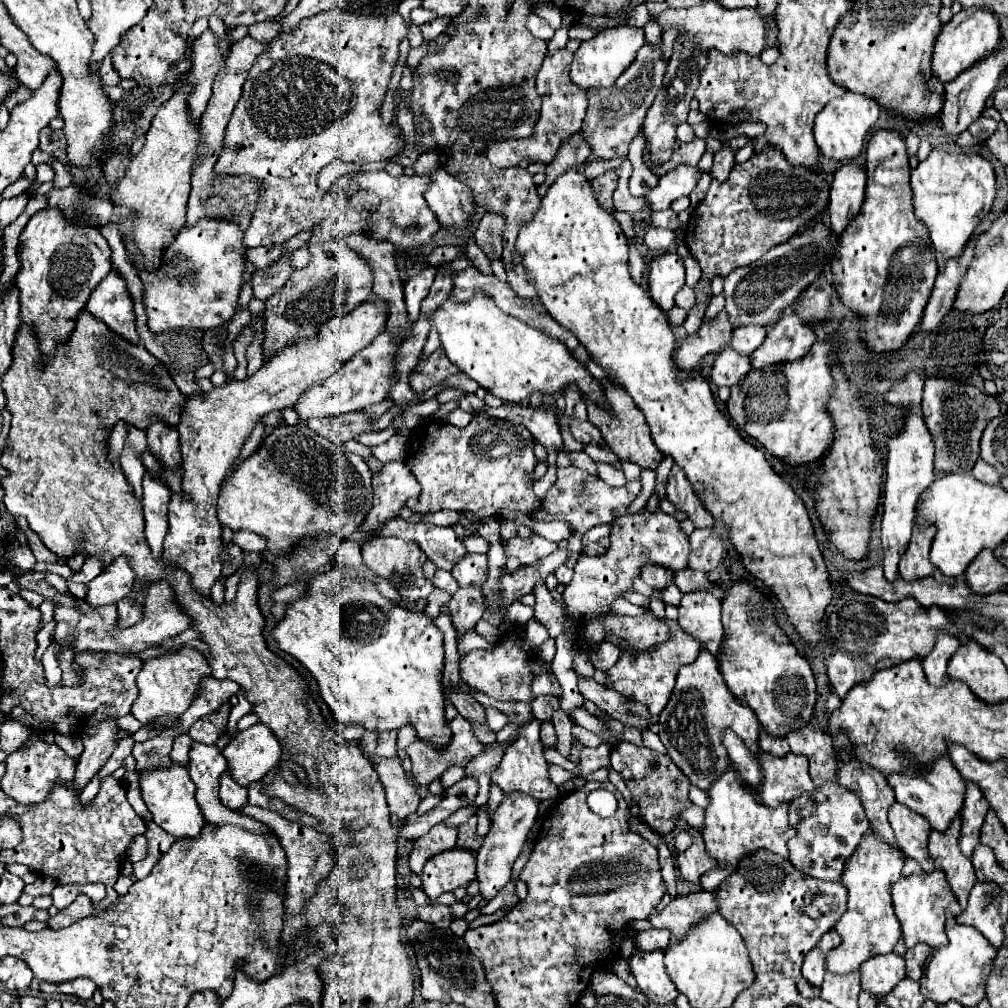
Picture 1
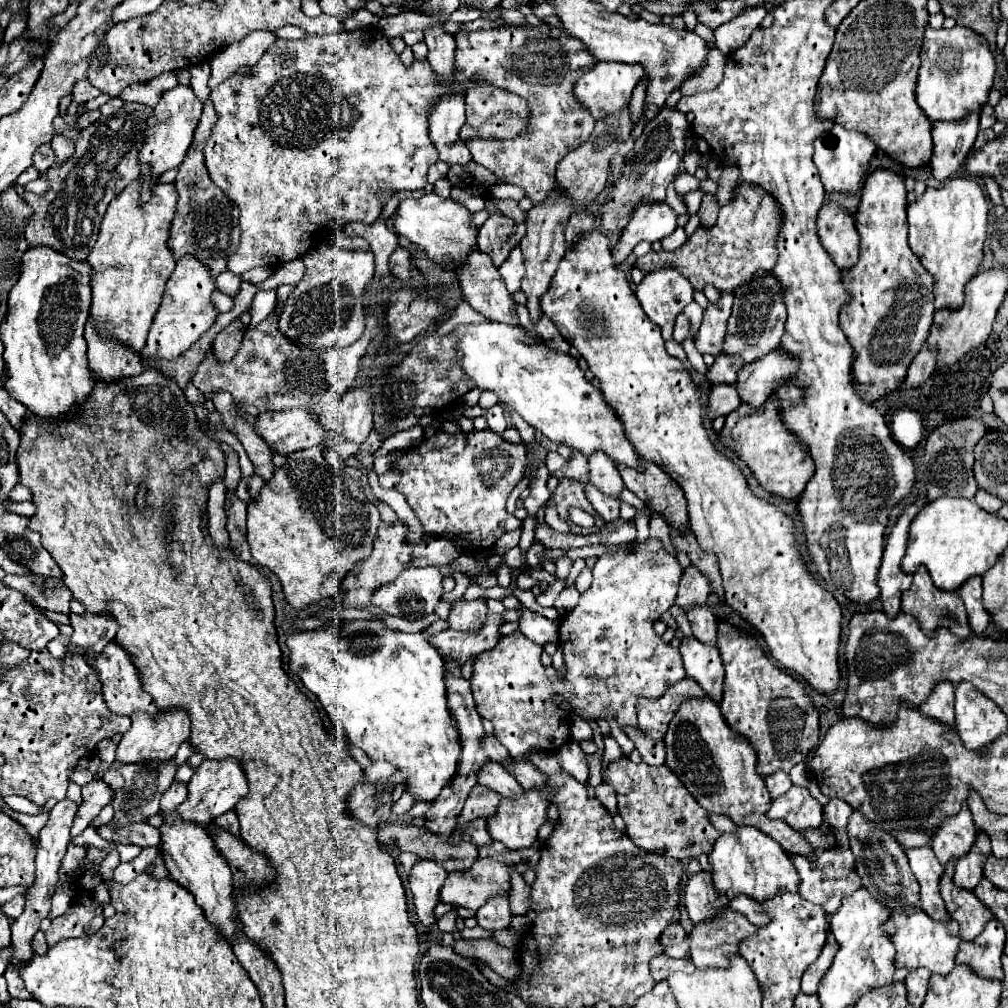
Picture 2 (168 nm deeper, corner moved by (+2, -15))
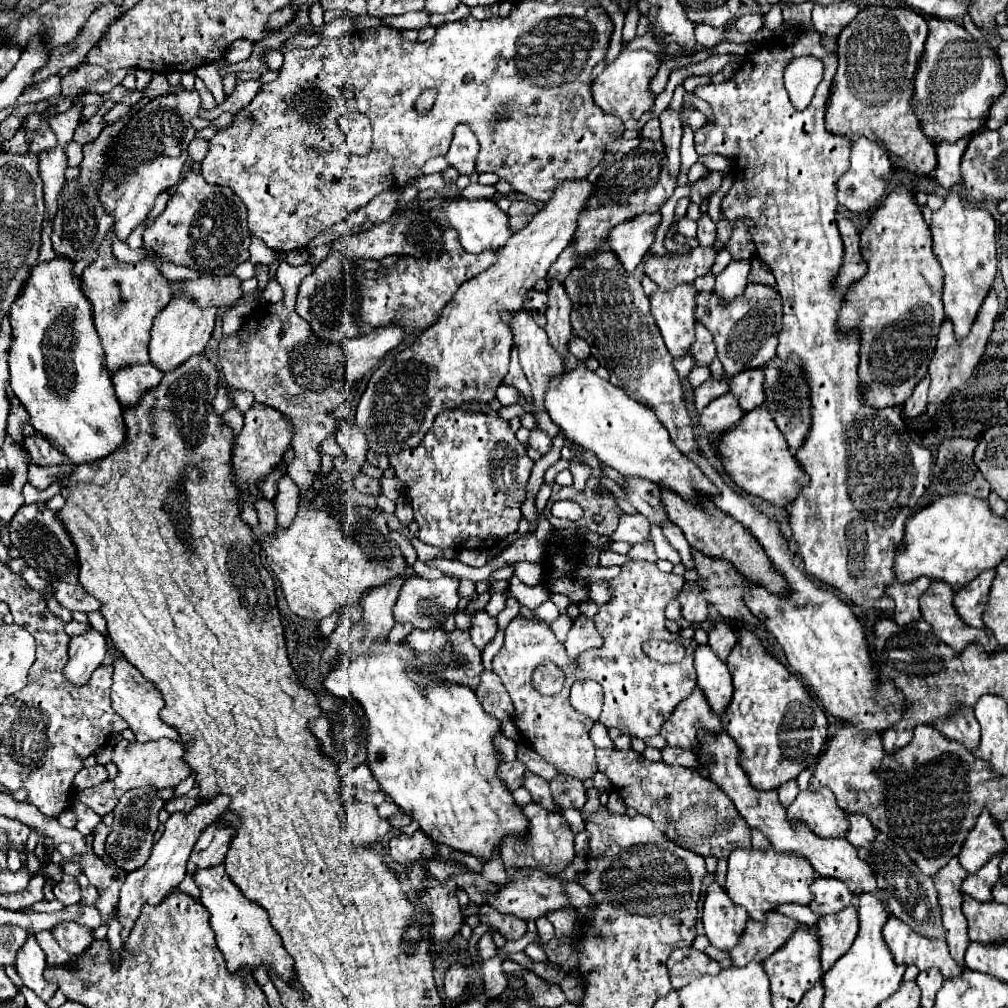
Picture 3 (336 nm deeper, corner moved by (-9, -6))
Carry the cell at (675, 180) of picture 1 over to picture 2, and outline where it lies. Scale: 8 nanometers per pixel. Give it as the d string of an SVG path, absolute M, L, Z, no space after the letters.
M655 203L655 207L635 207L619 241L611 249L615 265L621 267L639 241L655 243L671 235L675 227L677 227L677 213L667 203Z

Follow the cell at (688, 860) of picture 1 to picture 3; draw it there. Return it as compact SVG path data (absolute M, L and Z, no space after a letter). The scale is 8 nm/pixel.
M714 880L708 886L702 910L702 924L710 944L718 950L730 950L746 926L748 914L730 902L726 890Z

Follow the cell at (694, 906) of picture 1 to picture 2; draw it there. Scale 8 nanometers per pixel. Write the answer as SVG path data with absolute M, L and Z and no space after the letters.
M723 911L693 929L691 959L697 969L729 967L729 955L739 955L739 943L755 935L757 927L737 911Z

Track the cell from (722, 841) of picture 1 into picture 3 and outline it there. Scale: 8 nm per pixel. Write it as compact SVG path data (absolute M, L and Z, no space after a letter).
M772 846L766 850L760 848L736 848L728 856L728 876L726 876L726 892L734 904L746 908L752 920L764 920L764 914L778 904L784 902L798 902L808 904L812 894L808 886L816 878L814 868L806 858L790 852L776 852Z

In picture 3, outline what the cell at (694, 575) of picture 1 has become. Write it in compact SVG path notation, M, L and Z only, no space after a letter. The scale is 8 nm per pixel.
M712 620L712 630L708 632L708 644L714 648L718 658L726 660L730 650L734 648L736 640L738 640L738 634L732 630L730 624L726 624L722 620Z

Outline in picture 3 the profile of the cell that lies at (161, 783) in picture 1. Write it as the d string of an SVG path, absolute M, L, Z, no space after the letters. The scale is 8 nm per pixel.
M220 862L218 866L212 866L210 870L200 870L198 874L194 874L194 882L200 888L200 902L210 912L210 926L216 934L218 950L224 954L226 968L230 972L238 972L242 966L248 966L250 970L260 964L264 968L272 966L284 980L294 982L292 958L282 948L278 932L272 928L266 910L262 910L262 906L258 906L256 902L248 900L238 890L238 886L234 886L230 876L226 874L224 864Z

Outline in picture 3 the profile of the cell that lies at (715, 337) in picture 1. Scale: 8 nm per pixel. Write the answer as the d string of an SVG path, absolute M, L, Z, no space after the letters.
M732 260L726 266L726 270L716 276L716 288L714 288L714 292L718 294L722 306L726 306L726 302L732 302L734 298L742 296L742 290L748 284L748 280L746 280L748 270L750 270L750 260L746 260L746 262Z

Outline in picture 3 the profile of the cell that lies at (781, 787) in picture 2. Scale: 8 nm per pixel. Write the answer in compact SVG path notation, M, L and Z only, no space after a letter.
M792 780L792 782L788 782L788 784L782 784L780 788L778 788L778 794L780 794L780 802L784 804L784 806L788 806L794 798L796 798L796 794L798 794L800 790L798 790L798 784L796 784L796 780Z

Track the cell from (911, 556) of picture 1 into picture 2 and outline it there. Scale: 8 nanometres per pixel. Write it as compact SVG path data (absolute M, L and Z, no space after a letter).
M919 567L917 573L913 573L913 585L909 591L903 593L903 599L901 599L901 609L907 613L907 615L913 615L919 623L919 627L927 633L927 635L935 635L935 631L939 627L949 627L951 633L955 633L961 641L967 641L967 637L971 635L971 629L969 629L969 621L967 621L967 613L965 613L965 607L963 607L963 601L959 599L957 593L949 593L949 591L941 591L933 585L929 573L925 567Z

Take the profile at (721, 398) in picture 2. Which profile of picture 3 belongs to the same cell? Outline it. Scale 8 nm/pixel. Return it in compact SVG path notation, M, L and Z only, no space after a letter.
M724 394L716 400L712 400L700 416L700 424L706 432L724 432L732 428L740 418L744 416L742 408L738 406L738 398L734 394Z

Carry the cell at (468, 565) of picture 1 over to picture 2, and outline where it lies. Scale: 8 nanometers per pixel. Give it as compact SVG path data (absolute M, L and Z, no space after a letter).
M485 599L455 601L447 621L449 621L449 627L455 629L455 631L473 631L473 633L477 633L485 623L485 615L487 615Z

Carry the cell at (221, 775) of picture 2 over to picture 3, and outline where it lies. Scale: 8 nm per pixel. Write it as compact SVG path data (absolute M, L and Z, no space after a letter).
M218 794L214 798L208 798L206 802L198 802L194 806L194 810L190 810L190 814L178 814L174 812L168 822L164 824L164 834L162 838L154 844L152 854L146 862L146 866L128 872L126 882L120 890L120 900L118 900L118 910L120 910L120 922L122 922L122 940L126 940L134 920L138 918L140 910L144 904L158 904L160 900L164 900L164 896L168 896L186 876L186 862L190 858L190 850L194 848L194 842L198 840L198 834L202 834L202 830L206 830L206 826L214 824L216 818L220 818L224 814L224 810L228 810L230 804L230 796L226 794Z

